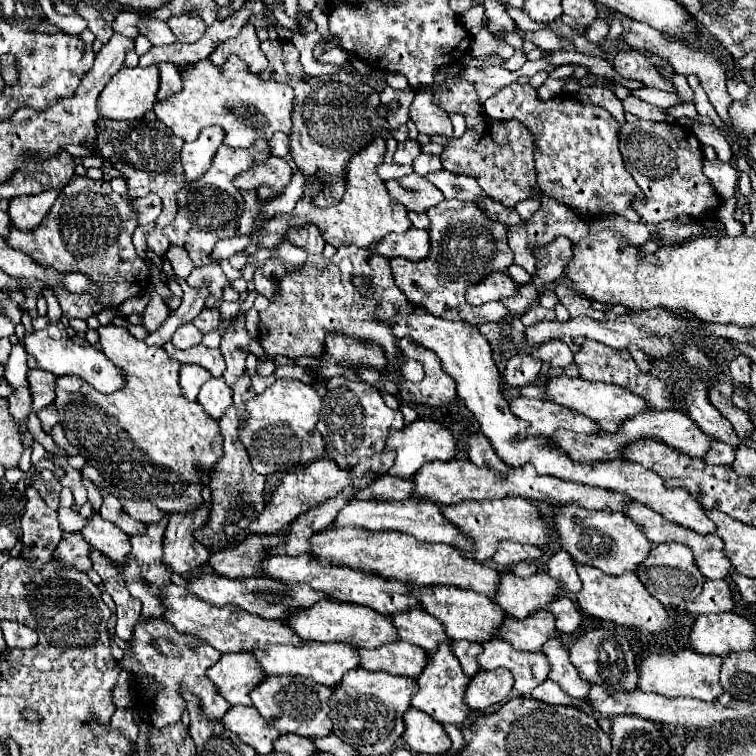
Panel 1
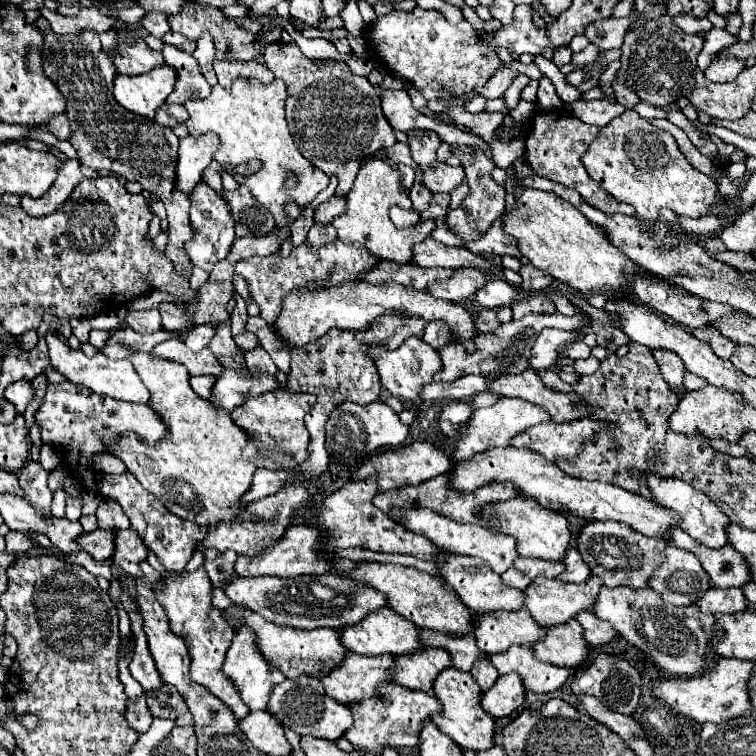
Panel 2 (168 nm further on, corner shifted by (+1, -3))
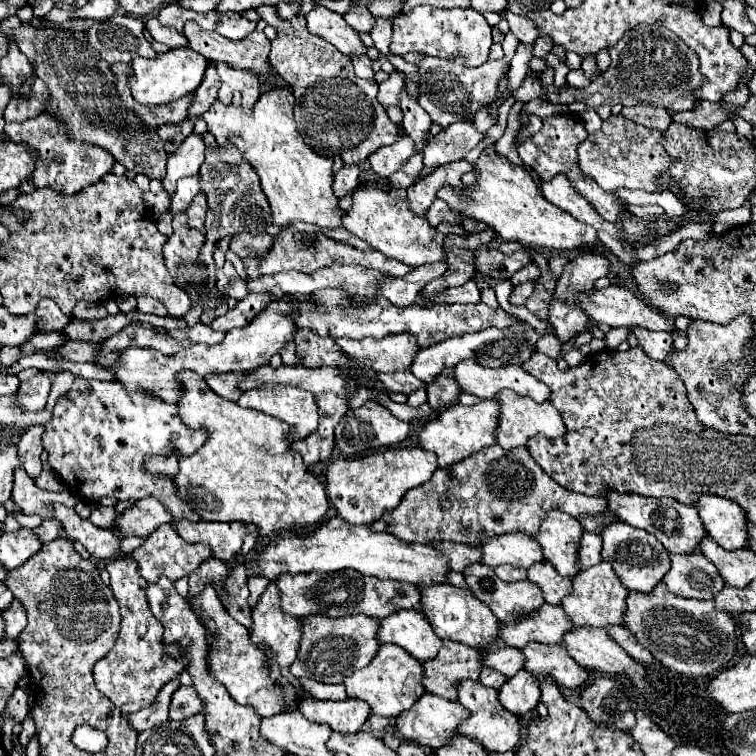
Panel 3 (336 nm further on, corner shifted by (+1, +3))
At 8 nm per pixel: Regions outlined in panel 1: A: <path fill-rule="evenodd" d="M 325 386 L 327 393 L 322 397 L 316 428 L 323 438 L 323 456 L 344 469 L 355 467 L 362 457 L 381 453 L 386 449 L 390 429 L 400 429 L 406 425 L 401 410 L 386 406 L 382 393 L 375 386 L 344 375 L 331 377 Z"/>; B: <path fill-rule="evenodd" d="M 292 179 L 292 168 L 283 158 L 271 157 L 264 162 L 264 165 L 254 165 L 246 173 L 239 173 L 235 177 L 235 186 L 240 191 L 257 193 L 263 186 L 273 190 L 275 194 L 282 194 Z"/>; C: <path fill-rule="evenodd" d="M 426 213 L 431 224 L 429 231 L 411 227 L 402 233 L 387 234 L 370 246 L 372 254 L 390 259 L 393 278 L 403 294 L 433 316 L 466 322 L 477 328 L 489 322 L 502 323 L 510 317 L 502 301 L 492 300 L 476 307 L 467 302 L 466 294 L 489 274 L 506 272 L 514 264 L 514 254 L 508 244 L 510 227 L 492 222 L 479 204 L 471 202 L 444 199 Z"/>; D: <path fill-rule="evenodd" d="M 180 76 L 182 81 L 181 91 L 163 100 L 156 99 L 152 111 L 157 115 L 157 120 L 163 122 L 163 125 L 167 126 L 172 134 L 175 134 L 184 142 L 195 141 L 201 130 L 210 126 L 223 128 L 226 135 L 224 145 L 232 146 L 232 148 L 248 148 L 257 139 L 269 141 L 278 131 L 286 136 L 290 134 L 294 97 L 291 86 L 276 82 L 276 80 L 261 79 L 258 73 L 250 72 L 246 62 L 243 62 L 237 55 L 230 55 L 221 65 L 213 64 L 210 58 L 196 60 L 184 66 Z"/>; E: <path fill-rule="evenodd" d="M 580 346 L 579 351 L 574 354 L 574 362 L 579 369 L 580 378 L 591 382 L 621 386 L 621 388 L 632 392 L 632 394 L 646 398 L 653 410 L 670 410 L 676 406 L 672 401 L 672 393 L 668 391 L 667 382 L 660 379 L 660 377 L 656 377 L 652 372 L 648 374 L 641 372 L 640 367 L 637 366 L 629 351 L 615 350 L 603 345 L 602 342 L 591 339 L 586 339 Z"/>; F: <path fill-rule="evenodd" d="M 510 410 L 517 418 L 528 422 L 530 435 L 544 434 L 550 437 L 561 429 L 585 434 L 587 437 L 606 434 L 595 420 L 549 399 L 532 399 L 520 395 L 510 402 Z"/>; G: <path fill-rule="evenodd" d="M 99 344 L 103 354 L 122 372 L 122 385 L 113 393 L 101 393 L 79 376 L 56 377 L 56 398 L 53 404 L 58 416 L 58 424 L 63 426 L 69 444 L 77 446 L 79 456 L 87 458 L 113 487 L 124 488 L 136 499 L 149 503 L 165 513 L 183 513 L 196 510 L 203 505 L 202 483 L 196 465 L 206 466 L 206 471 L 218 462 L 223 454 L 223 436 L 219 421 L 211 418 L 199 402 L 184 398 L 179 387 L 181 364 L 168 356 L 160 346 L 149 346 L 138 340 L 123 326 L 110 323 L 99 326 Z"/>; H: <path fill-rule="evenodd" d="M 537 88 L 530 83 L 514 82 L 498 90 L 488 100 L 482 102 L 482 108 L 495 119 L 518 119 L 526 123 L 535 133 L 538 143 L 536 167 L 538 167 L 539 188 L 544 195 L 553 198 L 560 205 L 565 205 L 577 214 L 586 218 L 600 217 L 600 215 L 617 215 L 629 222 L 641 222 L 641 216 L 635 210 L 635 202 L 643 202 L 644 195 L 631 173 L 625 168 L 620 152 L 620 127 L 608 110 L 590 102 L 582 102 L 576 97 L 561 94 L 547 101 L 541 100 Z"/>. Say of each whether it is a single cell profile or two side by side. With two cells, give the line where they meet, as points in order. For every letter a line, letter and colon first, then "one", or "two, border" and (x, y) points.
A: one
B: one
C: two, border (428, 231), (427, 255), (417, 261), (410, 261), (401, 256), (390, 259)
D: one
E: one
F: one
G: one
H: one

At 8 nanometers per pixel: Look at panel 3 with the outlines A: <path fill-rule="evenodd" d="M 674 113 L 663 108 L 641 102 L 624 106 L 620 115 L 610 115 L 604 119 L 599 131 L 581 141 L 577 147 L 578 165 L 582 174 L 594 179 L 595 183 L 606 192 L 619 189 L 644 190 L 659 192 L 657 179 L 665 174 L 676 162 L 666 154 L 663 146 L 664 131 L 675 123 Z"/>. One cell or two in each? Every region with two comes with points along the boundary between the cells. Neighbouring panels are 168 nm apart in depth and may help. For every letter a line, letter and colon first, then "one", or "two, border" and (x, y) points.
A: two, border (621, 114), (652, 129), (663, 131)

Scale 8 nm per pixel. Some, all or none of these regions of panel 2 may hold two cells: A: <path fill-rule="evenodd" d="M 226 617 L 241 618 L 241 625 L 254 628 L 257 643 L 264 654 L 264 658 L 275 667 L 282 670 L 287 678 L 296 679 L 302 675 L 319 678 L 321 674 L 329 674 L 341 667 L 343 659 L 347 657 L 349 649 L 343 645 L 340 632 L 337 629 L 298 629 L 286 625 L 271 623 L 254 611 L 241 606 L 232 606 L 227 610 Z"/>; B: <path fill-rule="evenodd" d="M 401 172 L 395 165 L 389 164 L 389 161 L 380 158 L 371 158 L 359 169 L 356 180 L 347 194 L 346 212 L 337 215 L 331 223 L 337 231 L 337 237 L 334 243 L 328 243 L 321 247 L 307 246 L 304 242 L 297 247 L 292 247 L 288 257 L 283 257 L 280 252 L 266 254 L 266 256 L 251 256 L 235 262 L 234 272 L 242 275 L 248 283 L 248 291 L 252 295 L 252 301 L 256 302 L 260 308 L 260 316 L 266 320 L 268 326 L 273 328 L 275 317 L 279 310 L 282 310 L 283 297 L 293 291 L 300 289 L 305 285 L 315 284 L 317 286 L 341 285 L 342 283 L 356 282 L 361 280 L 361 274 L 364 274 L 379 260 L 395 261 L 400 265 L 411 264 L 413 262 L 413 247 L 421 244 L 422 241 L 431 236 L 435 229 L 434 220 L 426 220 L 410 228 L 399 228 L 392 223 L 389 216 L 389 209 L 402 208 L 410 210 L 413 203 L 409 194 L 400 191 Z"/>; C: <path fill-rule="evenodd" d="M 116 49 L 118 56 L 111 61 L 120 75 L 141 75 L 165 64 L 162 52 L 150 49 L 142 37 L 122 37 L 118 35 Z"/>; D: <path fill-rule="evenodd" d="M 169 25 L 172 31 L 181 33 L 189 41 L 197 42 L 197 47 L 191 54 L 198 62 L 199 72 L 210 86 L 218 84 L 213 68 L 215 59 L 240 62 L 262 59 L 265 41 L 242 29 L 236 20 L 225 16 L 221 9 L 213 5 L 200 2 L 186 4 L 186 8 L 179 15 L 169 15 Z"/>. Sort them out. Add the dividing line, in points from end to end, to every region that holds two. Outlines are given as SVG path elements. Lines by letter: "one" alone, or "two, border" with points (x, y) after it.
A: one
B: two, border (337, 239), (360, 243), (378, 260)
C: one
D: two, border (196, 41), (204, 34), (207, 34), (213, 43), (215, 58)

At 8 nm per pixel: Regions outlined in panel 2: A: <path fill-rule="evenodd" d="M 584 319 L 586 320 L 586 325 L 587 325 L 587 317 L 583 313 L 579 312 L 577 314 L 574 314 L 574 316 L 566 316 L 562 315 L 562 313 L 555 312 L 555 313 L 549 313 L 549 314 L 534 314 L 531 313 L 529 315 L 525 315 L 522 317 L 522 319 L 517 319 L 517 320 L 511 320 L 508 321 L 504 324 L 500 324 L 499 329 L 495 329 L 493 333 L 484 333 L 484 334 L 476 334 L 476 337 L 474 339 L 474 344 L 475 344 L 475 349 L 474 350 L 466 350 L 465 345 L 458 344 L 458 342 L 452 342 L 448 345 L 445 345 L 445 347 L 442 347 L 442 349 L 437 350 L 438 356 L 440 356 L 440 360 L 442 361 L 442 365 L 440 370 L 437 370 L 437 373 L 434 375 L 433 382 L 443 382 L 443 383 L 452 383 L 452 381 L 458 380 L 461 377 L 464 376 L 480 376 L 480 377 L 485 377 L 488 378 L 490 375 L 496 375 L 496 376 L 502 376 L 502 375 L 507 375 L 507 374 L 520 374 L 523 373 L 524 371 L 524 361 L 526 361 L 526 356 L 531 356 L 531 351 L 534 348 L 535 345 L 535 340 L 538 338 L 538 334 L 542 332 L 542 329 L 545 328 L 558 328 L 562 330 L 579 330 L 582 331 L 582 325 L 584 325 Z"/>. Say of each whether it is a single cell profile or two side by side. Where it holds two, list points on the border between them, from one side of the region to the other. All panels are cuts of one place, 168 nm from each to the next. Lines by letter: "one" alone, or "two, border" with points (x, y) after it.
A: one

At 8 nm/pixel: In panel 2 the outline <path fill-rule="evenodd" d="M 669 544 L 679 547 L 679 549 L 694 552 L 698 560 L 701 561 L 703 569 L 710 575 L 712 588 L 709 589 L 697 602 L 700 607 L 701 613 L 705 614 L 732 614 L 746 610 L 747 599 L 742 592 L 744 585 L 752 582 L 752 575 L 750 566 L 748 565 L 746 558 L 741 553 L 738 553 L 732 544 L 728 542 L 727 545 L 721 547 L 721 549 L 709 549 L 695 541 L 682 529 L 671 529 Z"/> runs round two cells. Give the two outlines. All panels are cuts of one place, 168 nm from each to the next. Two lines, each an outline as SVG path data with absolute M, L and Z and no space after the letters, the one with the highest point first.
M680 526L671 529L670 536L669 544L694 552L703 569L710 575L712 586L722 589L741 588L752 582L746 558L730 542L721 549L709 549L692 539Z
M712 587L697 602L701 613L732 614L746 610L747 599L742 588L722 589Z

